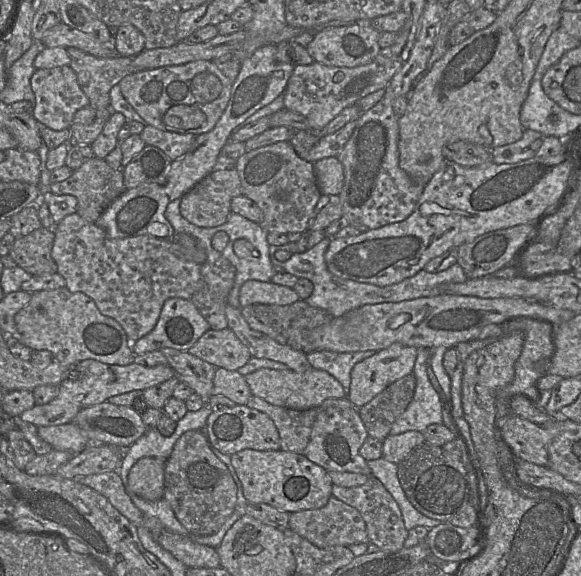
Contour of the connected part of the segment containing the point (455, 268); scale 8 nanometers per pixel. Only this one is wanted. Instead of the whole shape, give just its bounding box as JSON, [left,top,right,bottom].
[269,237,468,317]

